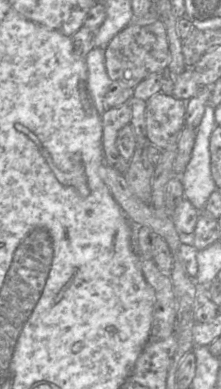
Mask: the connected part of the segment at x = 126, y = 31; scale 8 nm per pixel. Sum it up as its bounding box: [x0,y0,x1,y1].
[105,20,171,87]

